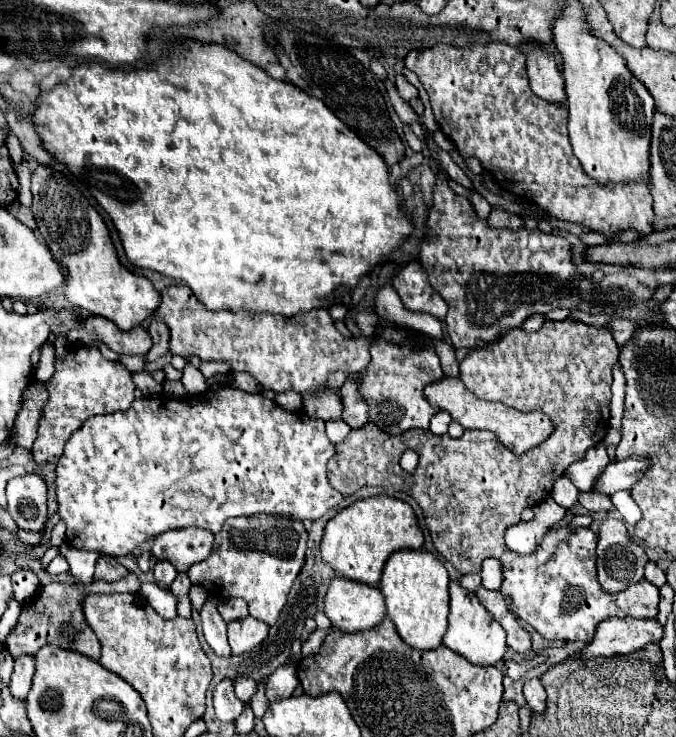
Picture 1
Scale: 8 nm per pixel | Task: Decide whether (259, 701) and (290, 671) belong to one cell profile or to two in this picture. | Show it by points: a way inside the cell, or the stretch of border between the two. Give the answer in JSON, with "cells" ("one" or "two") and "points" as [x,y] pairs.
{"cells":"two","points":[[268,677],[267,682],[265,683],[265,693],[267,699],[270,702]]}

